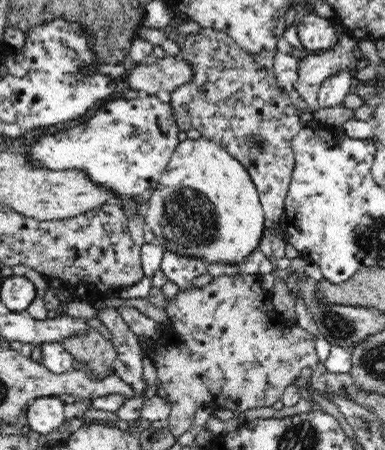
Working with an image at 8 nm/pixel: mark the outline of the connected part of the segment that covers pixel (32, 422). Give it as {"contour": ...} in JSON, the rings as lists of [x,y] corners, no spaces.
{"contour":[[[62,397],[35,398],[25,412],[28,426],[38,434],[50,434],[62,426],[65,402]]]}

